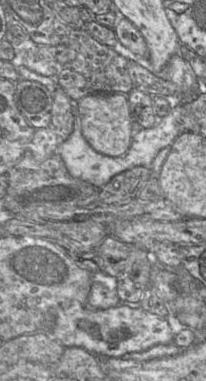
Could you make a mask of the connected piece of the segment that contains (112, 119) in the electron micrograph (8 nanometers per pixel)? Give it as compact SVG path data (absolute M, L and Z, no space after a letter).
M93 93L78 102L81 130L89 145L98 153L109 157L120 157L130 148L132 142L132 116L127 94Z

